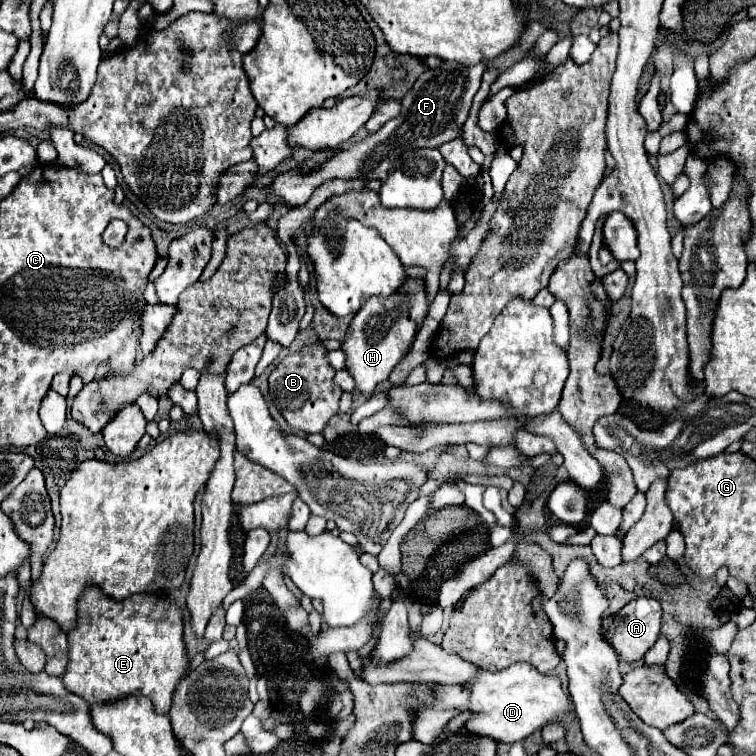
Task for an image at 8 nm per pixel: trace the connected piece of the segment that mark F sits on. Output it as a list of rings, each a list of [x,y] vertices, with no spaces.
[[[441,63],[433,69],[427,69],[419,75],[413,89],[403,97],[401,101],[401,115],[385,123],[377,133],[363,139],[361,143],[339,151],[333,159],[329,159],[319,169],[313,169],[307,175],[299,175],[297,171],[279,173],[269,185],[267,191],[275,197],[281,197],[287,205],[299,207],[303,205],[315,187],[329,179],[381,179],[385,181],[389,177],[389,171],[393,171],[393,163],[397,155],[409,149],[419,147],[439,147],[447,141],[453,141],[457,137],[457,129],[465,123],[473,95],[479,91],[481,75],[483,75],[485,63],[477,63],[471,67],[457,65],[457,63]]]

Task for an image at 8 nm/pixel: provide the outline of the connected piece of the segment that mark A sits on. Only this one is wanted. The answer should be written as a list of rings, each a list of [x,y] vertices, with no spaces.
[[[639,597],[635,601],[629,601],[619,613],[603,619],[603,635],[609,641],[609,645],[617,651],[619,661],[639,663],[645,657],[645,653],[653,647],[653,643],[659,639],[659,621],[661,605],[655,599]]]

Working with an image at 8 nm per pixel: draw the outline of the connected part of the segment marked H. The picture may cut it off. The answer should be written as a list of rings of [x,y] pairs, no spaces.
[[[407,279],[403,291],[391,299],[367,299],[349,323],[347,335],[343,339],[345,369],[355,379],[357,391],[363,397],[373,395],[381,385],[387,385],[387,379],[395,365],[409,353],[417,329],[427,315],[425,303],[425,283],[421,279]]]

